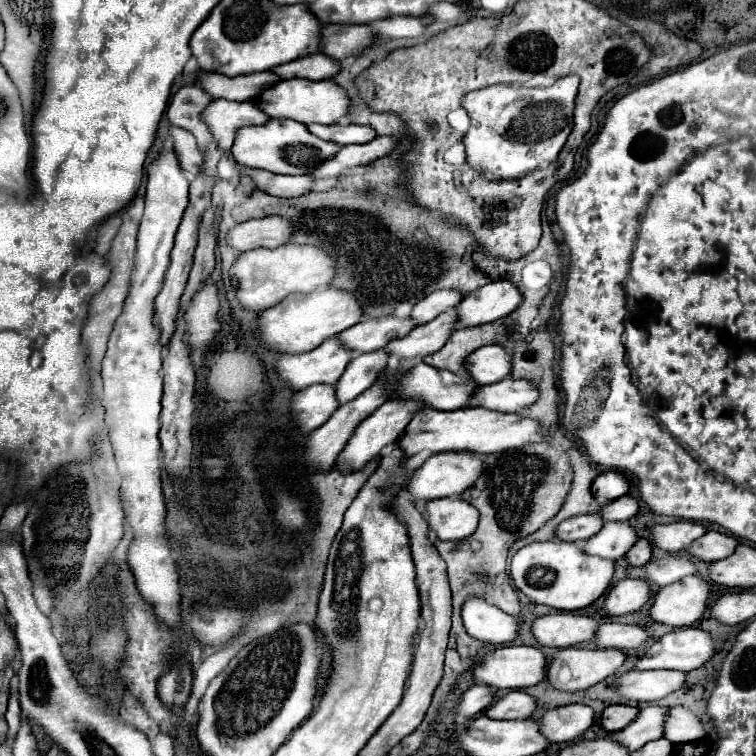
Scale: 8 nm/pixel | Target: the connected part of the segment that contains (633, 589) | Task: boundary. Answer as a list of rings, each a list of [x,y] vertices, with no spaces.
[[[622,580],[606,596],[606,612],[610,616],[622,616],[640,610],[650,600],[650,586],[644,580]]]

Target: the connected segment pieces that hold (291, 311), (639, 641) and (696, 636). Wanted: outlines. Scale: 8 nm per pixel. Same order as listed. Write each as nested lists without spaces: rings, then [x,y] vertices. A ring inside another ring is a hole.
[[[328,286],[322,290],[314,290],[308,294],[290,294],[280,304],[264,310],[258,320],[258,332],[270,348],[278,352],[306,352],[320,346],[324,340],[338,336],[342,330],[358,324],[362,320],[362,304],[348,290],[338,290],[336,286]]]
[[[604,622],[598,628],[594,644],[598,648],[618,648],[618,650],[626,652],[626,650],[642,648],[648,642],[648,638],[650,638],[650,634],[640,626]]]
[[[682,628],[656,640],[646,656],[636,664],[638,670],[656,670],[650,666],[682,666],[682,672],[704,666],[716,652],[714,640],[706,630]]]

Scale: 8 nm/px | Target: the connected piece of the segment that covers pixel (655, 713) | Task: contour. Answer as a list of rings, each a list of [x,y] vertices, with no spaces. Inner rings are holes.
[[[648,706],[638,712],[638,718],[628,724],[624,730],[608,734],[610,738],[618,740],[620,744],[628,746],[630,750],[638,750],[646,742],[662,738],[662,726],[666,722],[668,706]]]

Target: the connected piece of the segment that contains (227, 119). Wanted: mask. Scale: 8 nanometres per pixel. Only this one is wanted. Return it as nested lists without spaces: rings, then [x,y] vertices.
[[[214,100],[204,110],[204,122],[212,130],[218,146],[222,150],[230,150],[236,138],[236,132],[242,126],[266,124],[270,116],[254,102],[230,102],[230,100]]]

